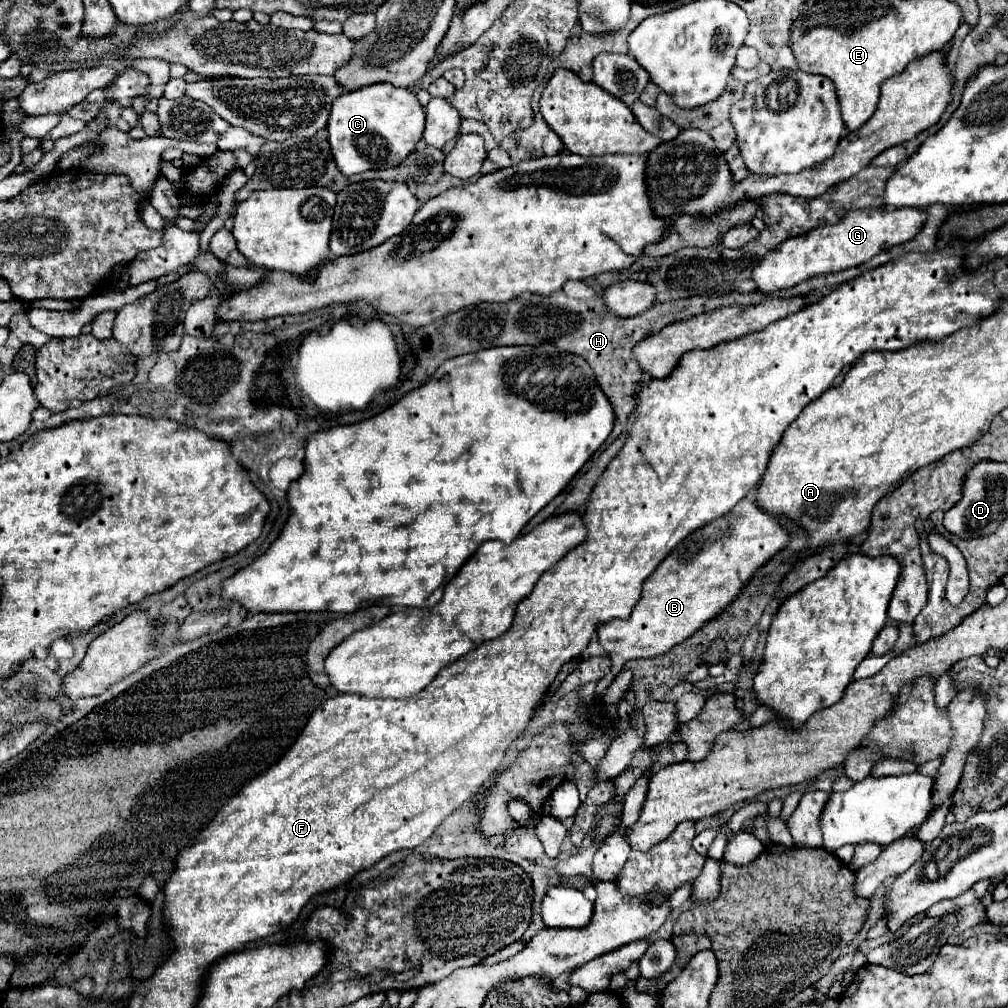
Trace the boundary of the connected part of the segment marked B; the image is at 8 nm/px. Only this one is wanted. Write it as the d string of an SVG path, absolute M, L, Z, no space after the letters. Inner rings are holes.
M752 495L744 497L736 507L732 507L730 513L732 515L722 515L720 519L714 519L712 523L690 533L670 551L670 555L644 581L642 597L628 619L612 619L610 623L598 627L600 645L606 649L612 665L620 665L622 669L624 663L636 657L658 657L668 653L674 645L684 643L708 621L716 619L742 593L754 575L790 543L788 531L772 515L762 511Z

